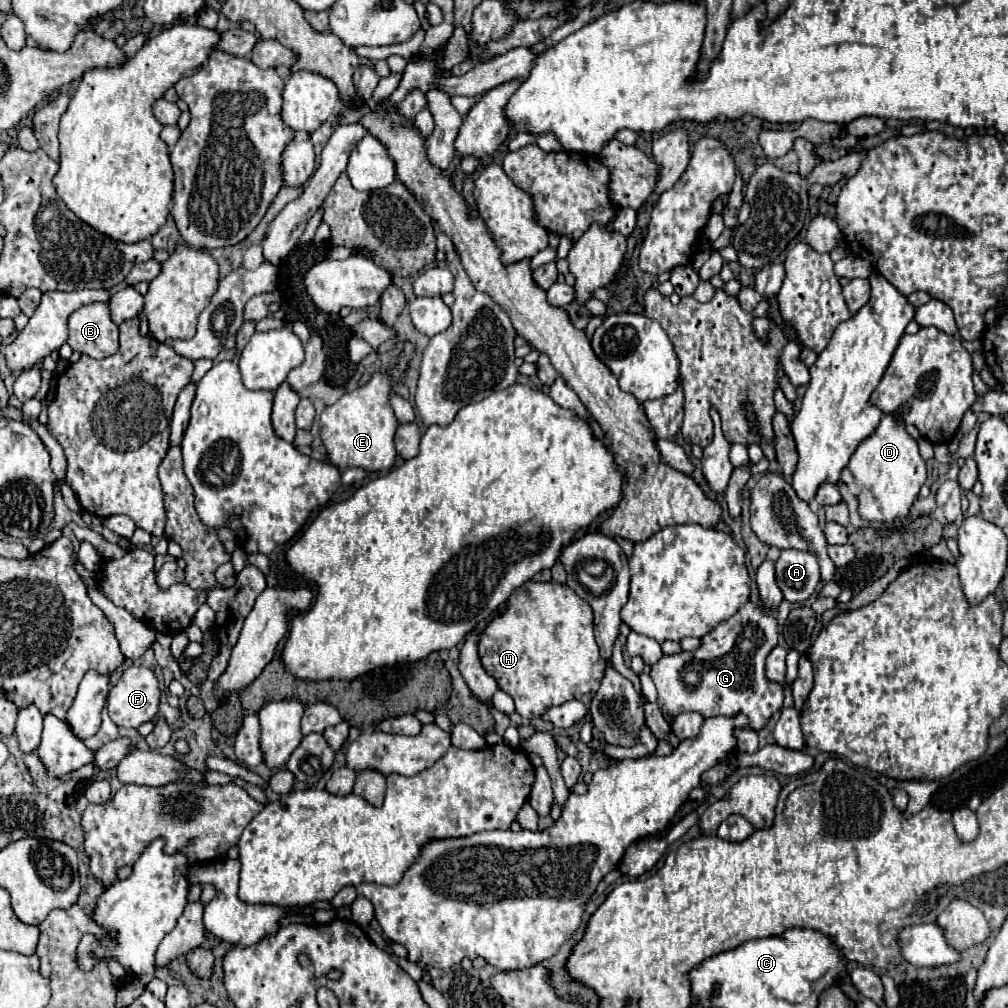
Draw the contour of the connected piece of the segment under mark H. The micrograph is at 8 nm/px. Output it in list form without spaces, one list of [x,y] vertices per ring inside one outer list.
[[[524,582],[510,596],[510,606],[502,616],[496,616],[488,628],[480,634],[478,642],[482,666],[490,676],[496,678],[500,690],[514,698],[516,712],[524,720],[542,716],[548,708],[564,704],[568,700],[580,700],[584,704],[596,694],[604,676],[604,660],[594,640],[594,622],[590,604],[584,602],[566,584],[556,582]]]

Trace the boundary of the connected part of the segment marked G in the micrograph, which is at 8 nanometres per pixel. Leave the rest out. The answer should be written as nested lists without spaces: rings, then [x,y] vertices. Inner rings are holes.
[[[744,604],[730,620],[718,624],[702,638],[702,646],[694,652],[680,652],[664,656],[652,666],[650,678],[658,690],[658,706],[664,714],[698,712],[702,716],[734,716],[744,712],[750,716],[752,726],[762,730],[766,722],[782,708],[782,686],[768,682],[764,662],[776,646],[778,628],[776,620],[754,606]]]

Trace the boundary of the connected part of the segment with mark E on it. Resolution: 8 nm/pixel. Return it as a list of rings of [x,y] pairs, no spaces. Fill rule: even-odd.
[[[376,372],[368,384],[346,392],[336,404],[326,406],[320,416],[320,438],[326,446],[328,462],[338,468],[364,468],[368,472],[390,470],[396,462],[394,432],[398,420],[388,402],[390,392],[402,394],[402,386],[394,384],[382,372]]]

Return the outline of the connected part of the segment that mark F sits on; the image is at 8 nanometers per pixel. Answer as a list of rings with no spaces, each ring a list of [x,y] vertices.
[[[130,666],[108,694],[108,712],[116,726],[138,728],[158,714],[158,680],[150,668]]]

